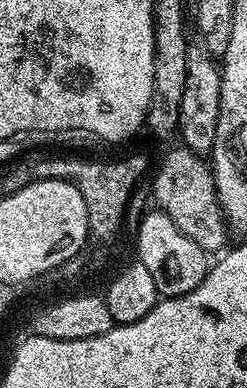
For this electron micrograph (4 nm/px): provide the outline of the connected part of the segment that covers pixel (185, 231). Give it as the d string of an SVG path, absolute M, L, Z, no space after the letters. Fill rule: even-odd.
M183 147L170 150L156 169L152 193L156 196L155 208L170 215L170 219L174 219L174 227L178 227L182 235L190 235L190 239L194 239L194 243L198 243L205 253L219 254L229 244L230 230L218 203L212 167L201 154L191 153Z

